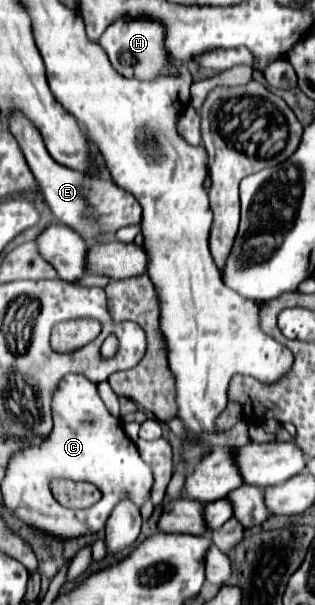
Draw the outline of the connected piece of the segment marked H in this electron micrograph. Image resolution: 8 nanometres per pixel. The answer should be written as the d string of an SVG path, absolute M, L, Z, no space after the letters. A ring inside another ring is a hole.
M118 19L104 31L104 35L100 37L100 45L108 53L110 63L116 69L116 73L124 77L150 81L152 77L156 77L158 73L162 73L166 67L172 65L172 61L168 59L164 51L164 27L148 19L136 19L136 21Z

